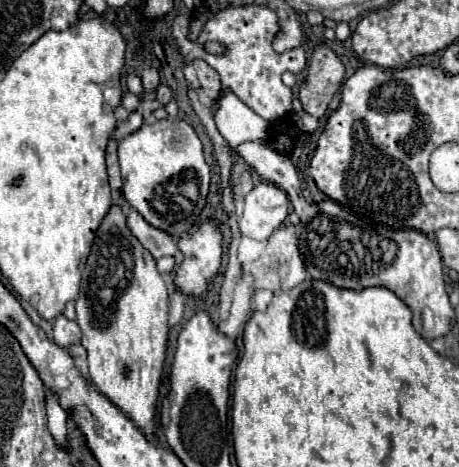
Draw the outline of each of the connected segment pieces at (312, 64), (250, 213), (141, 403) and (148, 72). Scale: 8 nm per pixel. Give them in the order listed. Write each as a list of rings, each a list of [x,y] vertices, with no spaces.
[[[324,42],[316,44],[309,61],[304,84],[300,86],[300,102],[304,112],[320,118],[344,78],[344,66]]]
[[[260,182],[244,198],[244,214],[240,220],[240,234],[258,242],[266,242],[270,234],[288,216],[288,198],[278,186]]]
[[[112,206],[102,220],[92,252],[82,272],[82,288],[76,300],[76,322],[82,328],[82,346],[88,352],[90,380],[116,408],[126,412],[130,420],[148,436],[156,436],[156,400],[160,390],[160,378],[166,358],[168,340],[168,286],[156,270],[156,262],[148,250],[126,228],[126,214],[122,208]]]
[[[146,68],[146,70],[142,72],[142,84],[144,84],[146,94],[152,94],[152,92],[158,88],[158,84],[160,84],[160,74],[158,74],[158,70],[156,70],[156,68]]]

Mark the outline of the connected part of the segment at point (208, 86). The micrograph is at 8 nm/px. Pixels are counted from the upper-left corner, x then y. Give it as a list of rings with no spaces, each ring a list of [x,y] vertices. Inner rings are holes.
[[[194,60],[192,62],[196,74],[198,74],[198,82],[200,82],[200,90],[211,99],[216,99],[221,90],[221,81],[218,73],[204,64],[204,60]]]

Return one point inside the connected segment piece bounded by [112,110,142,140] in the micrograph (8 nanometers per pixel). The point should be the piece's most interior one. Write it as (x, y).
(134, 121)

